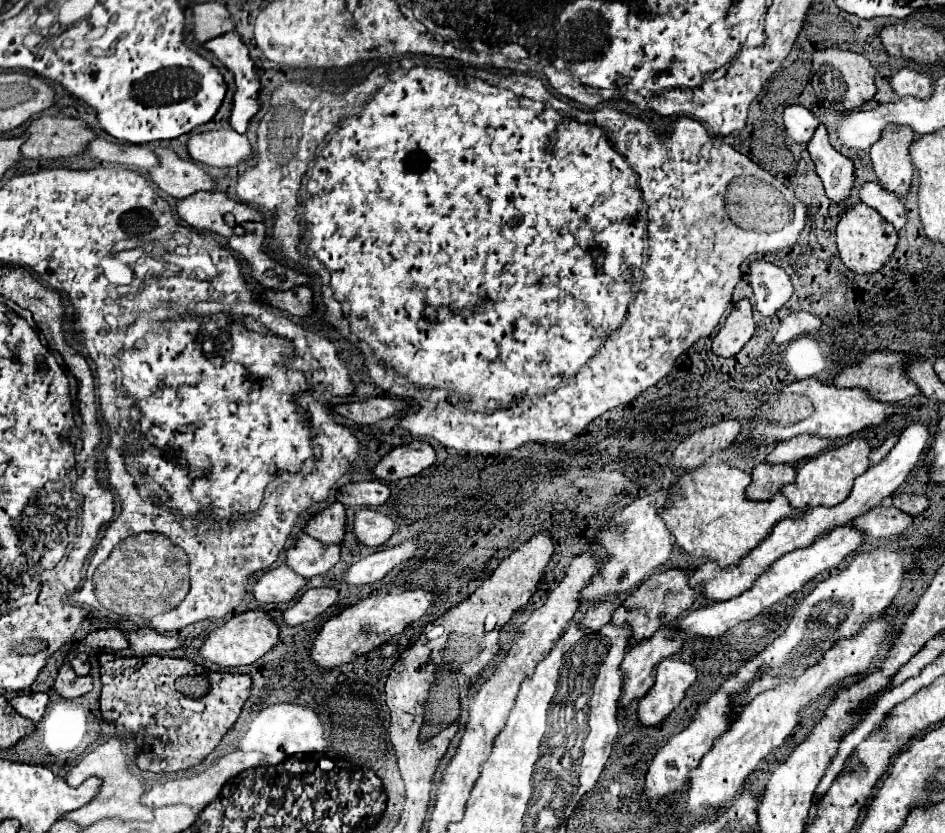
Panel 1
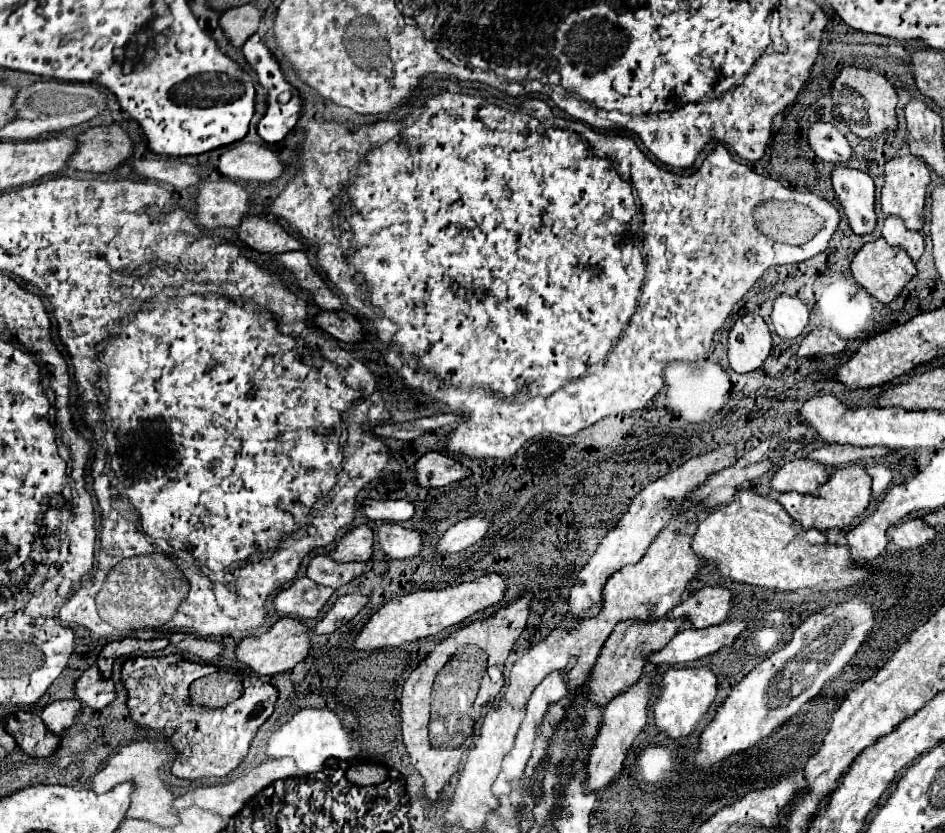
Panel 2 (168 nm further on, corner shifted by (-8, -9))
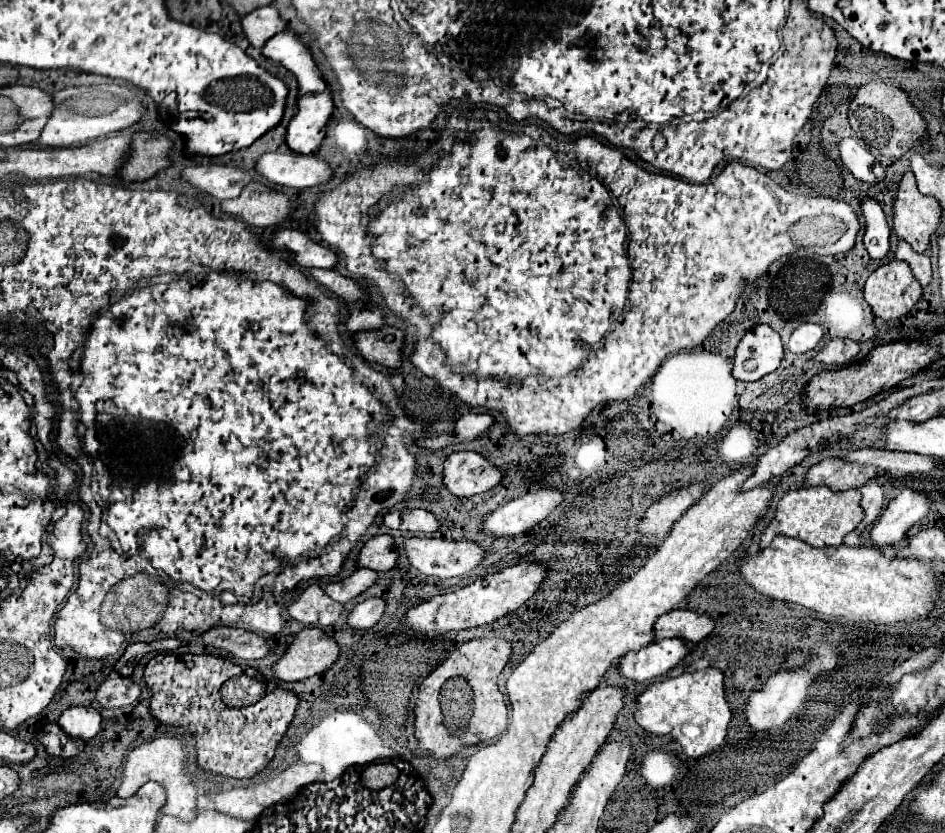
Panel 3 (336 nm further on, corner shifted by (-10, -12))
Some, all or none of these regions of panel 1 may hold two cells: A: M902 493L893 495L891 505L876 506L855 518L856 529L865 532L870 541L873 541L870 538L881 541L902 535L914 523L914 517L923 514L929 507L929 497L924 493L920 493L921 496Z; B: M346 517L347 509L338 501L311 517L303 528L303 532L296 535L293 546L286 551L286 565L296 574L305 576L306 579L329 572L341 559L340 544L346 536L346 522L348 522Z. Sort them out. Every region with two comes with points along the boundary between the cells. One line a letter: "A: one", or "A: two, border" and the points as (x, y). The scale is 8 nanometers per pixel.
A: two, border (890, 505), (902, 511), (914, 516)
B: two, border (302, 532), (317, 539), (323, 545), (331, 543), (339, 545)

